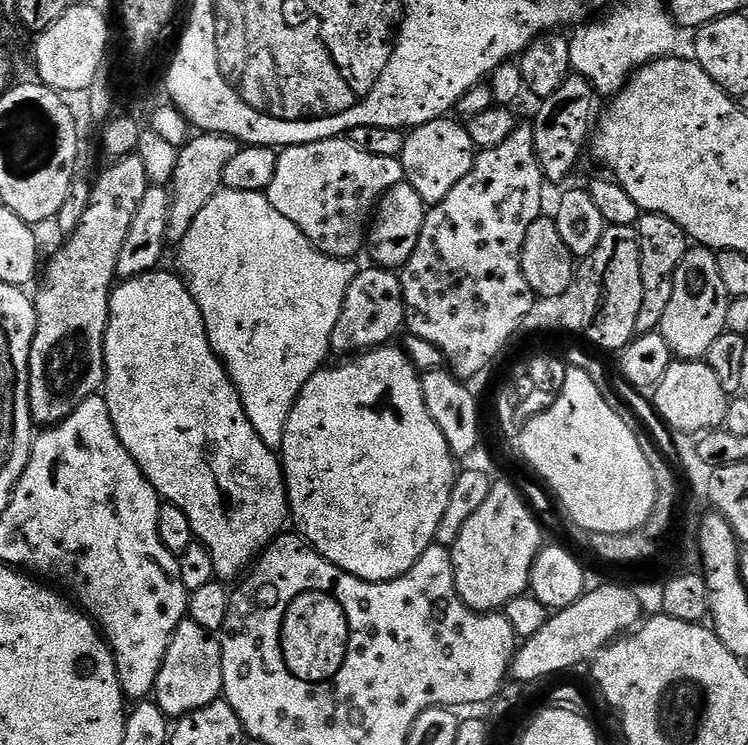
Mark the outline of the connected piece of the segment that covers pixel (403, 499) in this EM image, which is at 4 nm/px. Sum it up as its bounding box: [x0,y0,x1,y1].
[278,347,458,584]

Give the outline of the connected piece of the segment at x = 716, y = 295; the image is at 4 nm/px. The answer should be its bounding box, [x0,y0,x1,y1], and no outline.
[658,246,729,360]

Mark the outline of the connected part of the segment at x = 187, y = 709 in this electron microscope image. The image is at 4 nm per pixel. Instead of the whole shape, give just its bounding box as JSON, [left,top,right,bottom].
[154,618,223,718]

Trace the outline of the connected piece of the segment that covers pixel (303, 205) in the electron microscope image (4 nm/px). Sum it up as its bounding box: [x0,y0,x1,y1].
[267,138,404,260]

